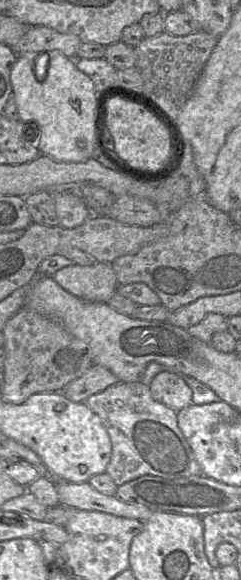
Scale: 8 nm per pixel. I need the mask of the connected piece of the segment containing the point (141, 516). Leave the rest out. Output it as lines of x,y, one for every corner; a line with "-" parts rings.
58,482
56,490
60,505
72,509
103,512
143,522
148,520
153,513
146,506
124,503
115,496
100,493
88,482

